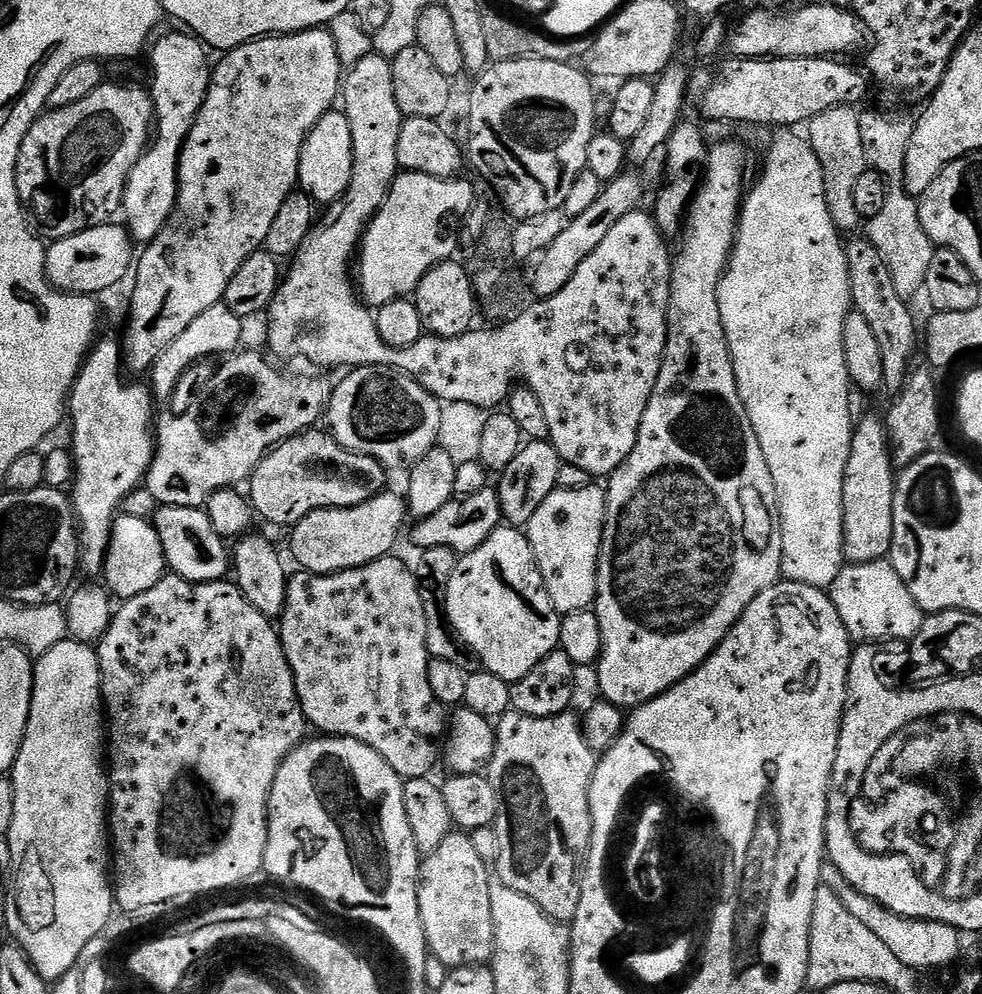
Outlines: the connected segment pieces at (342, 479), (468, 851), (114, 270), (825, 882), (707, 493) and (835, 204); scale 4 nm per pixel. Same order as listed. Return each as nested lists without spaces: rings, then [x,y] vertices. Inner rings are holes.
[[[309,430],[283,440],[252,471],[250,503],[255,515],[272,524],[294,526],[319,508],[358,506],[385,491],[386,469],[374,458],[343,448],[327,431]]]
[[[454,830],[434,850],[434,854],[423,857],[420,865],[420,879],[416,886],[418,914],[422,918],[422,930],[426,934],[428,951],[444,963],[445,969],[484,966],[491,961],[494,946],[494,922],[490,914],[490,864],[478,854],[471,835]]]
[[[116,222],[100,224],[97,228],[87,228],[73,236],[51,241],[44,253],[49,284],[57,292],[95,297],[96,292],[104,292],[107,288],[122,283],[124,275],[127,272],[129,275],[134,264],[134,252],[132,256],[134,241],[127,227],[117,224]]]
[[[830,862],[824,863],[819,871],[821,885],[838,894],[846,910],[862,922],[868,930],[873,931],[875,935],[893,954],[894,958],[902,962],[909,969],[915,972],[922,970],[934,970],[950,965],[956,961],[960,954],[961,933],[952,926],[945,923],[934,922],[926,919],[908,919],[902,915],[896,915],[890,910],[886,910],[876,900],[866,898],[856,888],[850,887],[848,883],[841,878],[841,872]]]
[[[716,142],[707,149],[706,165],[708,169],[704,172],[704,181],[699,181],[698,187],[695,190],[695,195],[691,199],[686,213],[686,223],[683,225],[682,231],[679,233],[680,249],[675,249],[672,258],[672,273],[670,274],[670,302],[668,303],[668,337],[666,338],[666,350],[662,358],[662,366],[658,370],[658,382],[654,386],[654,390],[650,394],[650,402],[646,406],[646,414],[642,414],[642,422],[638,430],[638,438],[634,450],[630,454],[630,458],[626,458],[626,462],[622,462],[622,466],[618,466],[618,470],[614,470],[612,475],[607,477],[606,491],[604,494],[605,514],[604,514],[604,529],[602,530],[602,542],[598,550],[598,566],[596,567],[596,599],[594,601],[594,611],[596,613],[596,621],[600,627],[600,658],[594,665],[596,671],[596,680],[600,683],[600,692],[605,701],[614,706],[625,710],[637,708],[640,704],[650,702],[654,698],[658,698],[666,690],[670,690],[678,682],[682,682],[682,678],[690,675],[695,668],[702,666],[702,662],[706,662],[706,658],[710,658],[710,654],[722,642],[722,638],[726,638],[726,634],[734,626],[734,622],[738,622],[738,618],[742,618],[742,614],[746,610],[746,606],[750,606],[750,602],[754,602],[754,598],[758,598],[758,594],[762,594],[762,590],[766,590],[770,586],[781,583],[782,573],[780,570],[780,546],[778,543],[778,520],[774,515],[776,507],[776,491],[774,490],[774,478],[770,478],[770,466],[766,466],[766,454],[762,454],[762,446],[758,446],[758,438],[754,434],[754,430],[750,426],[750,418],[746,414],[746,410],[742,406],[742,398],[738,394],[738,386],[734,378],[734,366],[730,358],[730,350],[728,343],[724,337],[724,327],[722,326],[722,318],[718,310],[718,298],[716,291],[720,285],[720,280],[724,277],[724,270],[728,267],[728,257],[732,255],[732,244],[736,241],[736,222],[739,219],[740,205],[742,203],[742,193],[745,191],[746,183],[744,184],[744,148],[740,144],[732,144],[733,142]]]
[[[844,105],[823,111],[806,126],[807,139],[810,140],[812,149],[818,154],[819,164],[823,168],[827,209],[830,210],[831,221],[834,222],[835,228],[842,234],[852,234],[848,232],[854,231],[862,222],[852,199],[854,181],[868,170],[865,148],[862,146],[860,117],[855,107]]]

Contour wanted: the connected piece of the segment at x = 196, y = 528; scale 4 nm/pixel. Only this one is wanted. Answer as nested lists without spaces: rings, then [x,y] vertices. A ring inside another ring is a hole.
[[[165,504],[157,507],[154,523],[158,538],[162,538],[164,557],[171,575],[181,576],[191,584],[209,584],[229,575],[229,545],[228,548],[224,545],[227,544],[225,537],[220,536],[218,530],[214,530],[214,525],[204,508]]]

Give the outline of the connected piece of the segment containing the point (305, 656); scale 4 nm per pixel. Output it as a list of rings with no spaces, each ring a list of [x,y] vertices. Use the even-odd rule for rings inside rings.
[[[389,554],[378,558],[374,562],[370,562],[366,566],[358,566],[357,568],[347,568],[341,572],[331,572],[325,576],[319,576],[313,572],[305,572],[303,570],[297,571],[297,576],[293,575],[288,581],[288,589],[286,590],[286,606],[284,607],[284,613],[278,617],[278,631],[280,633],[280,641],[282,642],[282,650],[286,654],[286,662],[290,662],[290,670],[294,674],[294,686],[298,690],[298,698],[300,699],[300,705],[304,711],[305,721],[309,725],[312,724],[317,728],[317,733],[325,736],[345,736],[346,738],[354,738],[358,742],[362,742],[366,746],[370,746],[370,750],[374,750],[383,760],[390,765],[396,773],[404,780],[423,780],[429,775],[428,772],[442,756],[442,737],[446,732],[446,708],[445,705],[438,702],[438,698],[434,698],[434,690],[430,690],[430,678],[428,677],[428,647],[426,646],[426,610],[422,610],[422,598],[420,597],[420,587],[416,581],[416,573],[411,567],[408,568],[402,561],[396,557],[396,554]]]

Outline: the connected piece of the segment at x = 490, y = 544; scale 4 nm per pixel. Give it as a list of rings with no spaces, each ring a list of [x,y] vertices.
[[[496,528],[490,538],[482,542],[482,546],[473,552],[463,553],[457,559],[454,574],[450,574],[450,582],[446,586],[442,607],[448,627],[480,659],[483,671],[502,678],[509,686],[518,682],[518,678],[526,678],[526,674],[530,674],[542,658],[560,647],[561,613],[550,602],[550,594],[536,565],[534,550],[527,535],[519,528]]]

